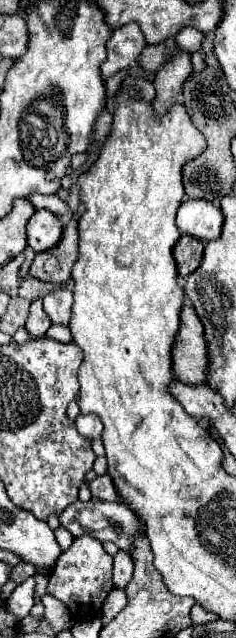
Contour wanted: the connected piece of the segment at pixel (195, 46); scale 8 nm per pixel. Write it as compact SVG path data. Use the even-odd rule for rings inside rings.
M185 26L181 28L177 34L175 34L175 42L181 50L193 54L193 52L199 52L201 50L201 44L205 40L205 34L193 26Z

